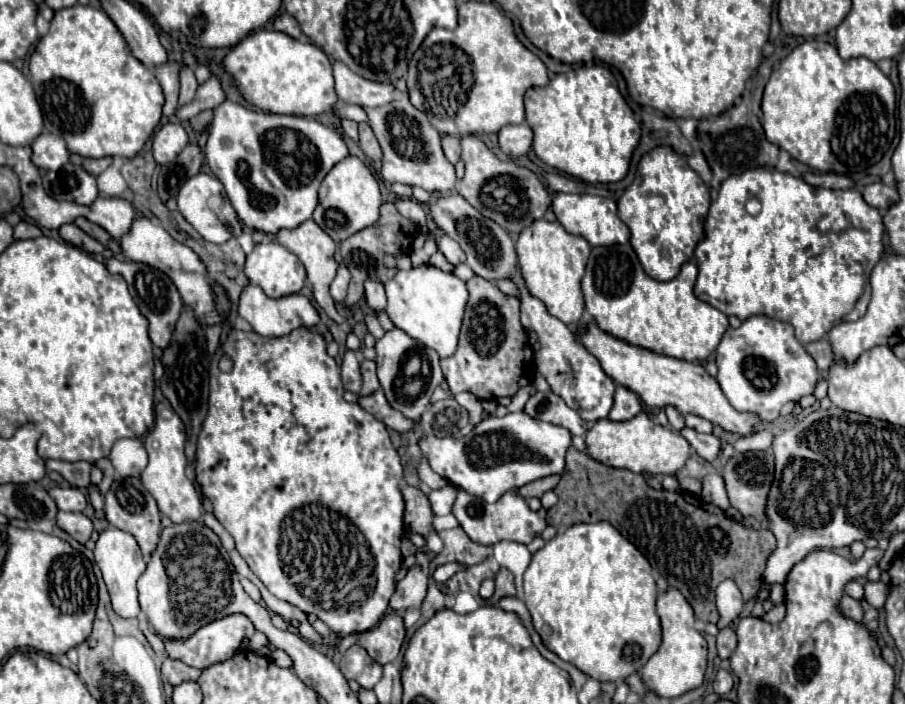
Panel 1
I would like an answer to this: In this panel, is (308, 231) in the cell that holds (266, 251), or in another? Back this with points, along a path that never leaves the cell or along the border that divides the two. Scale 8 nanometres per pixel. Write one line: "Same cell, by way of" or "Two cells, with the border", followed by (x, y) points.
Two cells, with the border (273, 239), (285, 246), (287, 250), (293, 252), (303, 263), (306, 270), (307, 285)

